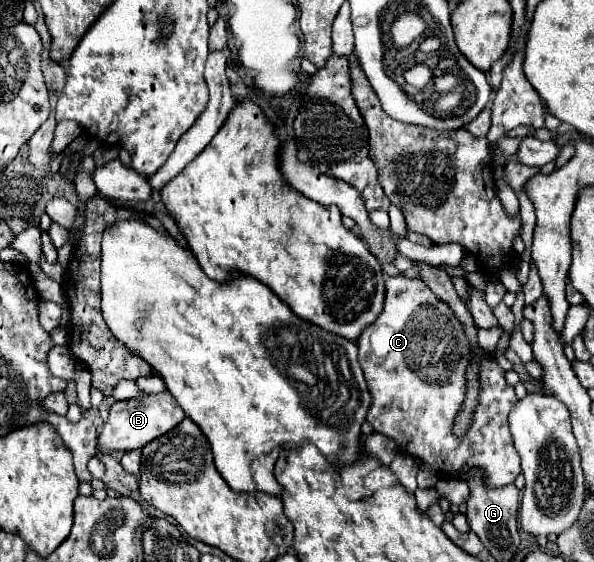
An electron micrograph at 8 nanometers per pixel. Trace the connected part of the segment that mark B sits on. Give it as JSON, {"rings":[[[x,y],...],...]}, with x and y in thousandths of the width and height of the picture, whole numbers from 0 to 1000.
{"rings":[[[283,696],[273,699],[242,699],[236,710],[212,710],[195,714],[185,724],[182,749],[175,753],[175,767],[165,778],[165,799],[178,802],[219,802],[219,799],[239,799],[253,781],[263,781],[266,774],[276,774],[303,746],[310,746],[310,731],[293,717],[293,706]]]}

